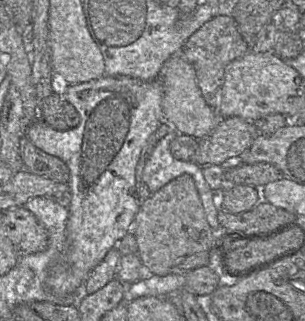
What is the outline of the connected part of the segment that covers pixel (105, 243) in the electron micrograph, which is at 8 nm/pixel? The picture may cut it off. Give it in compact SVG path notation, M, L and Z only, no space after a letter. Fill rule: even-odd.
M102 76L88 82L68 85L63 99L71 103L80 116L76 127L66 131L51 128L41 118L28 126L26 137L47 154L61 159L69 168L70 203L66 224L65 249L48 269L46 288L57 299L83 293L83 286L92 270L106 254L131 230L143 202L137 194L136 166L150 136L165 122L162 110L163 86L160 80L150 82L128 76Z

